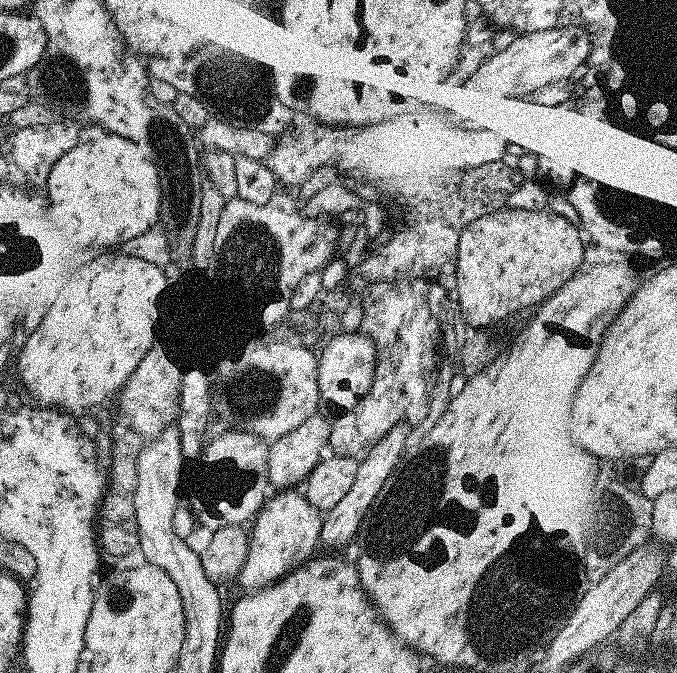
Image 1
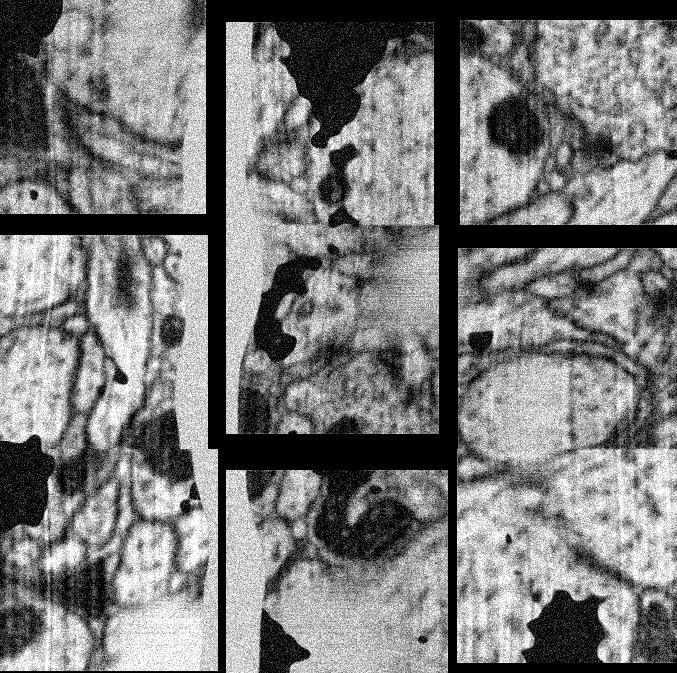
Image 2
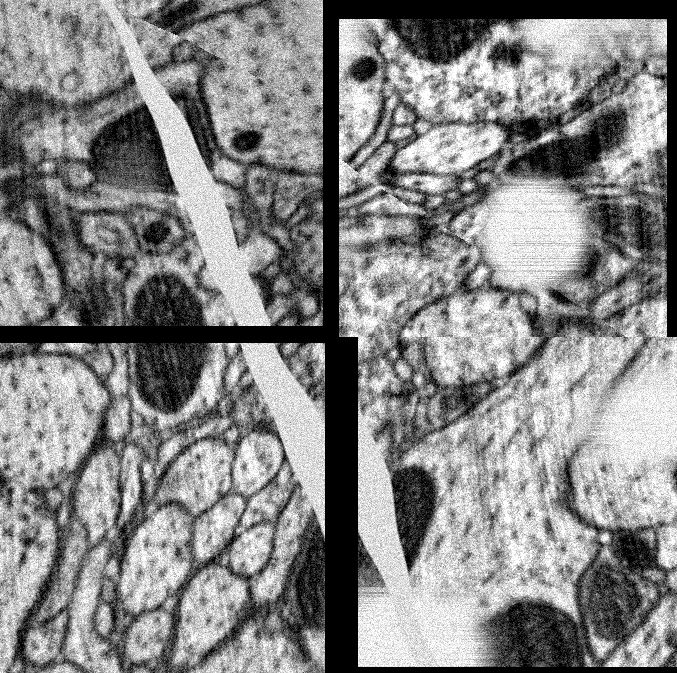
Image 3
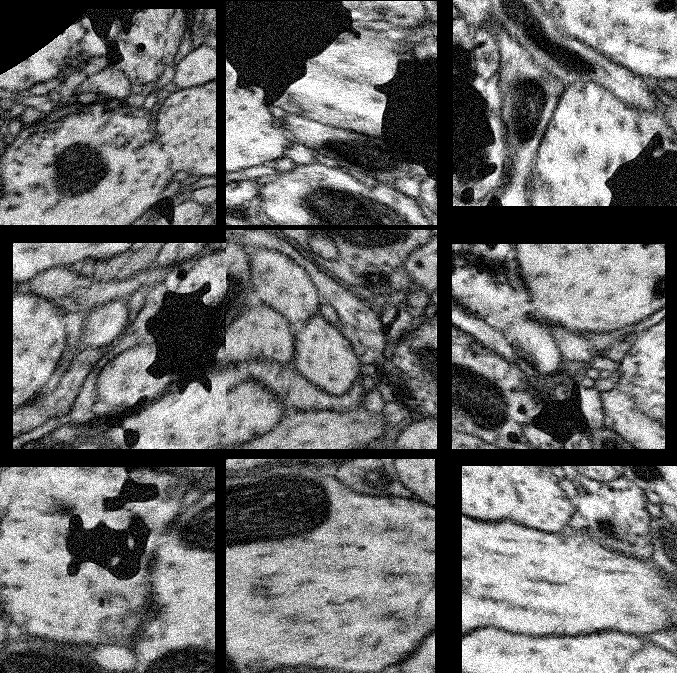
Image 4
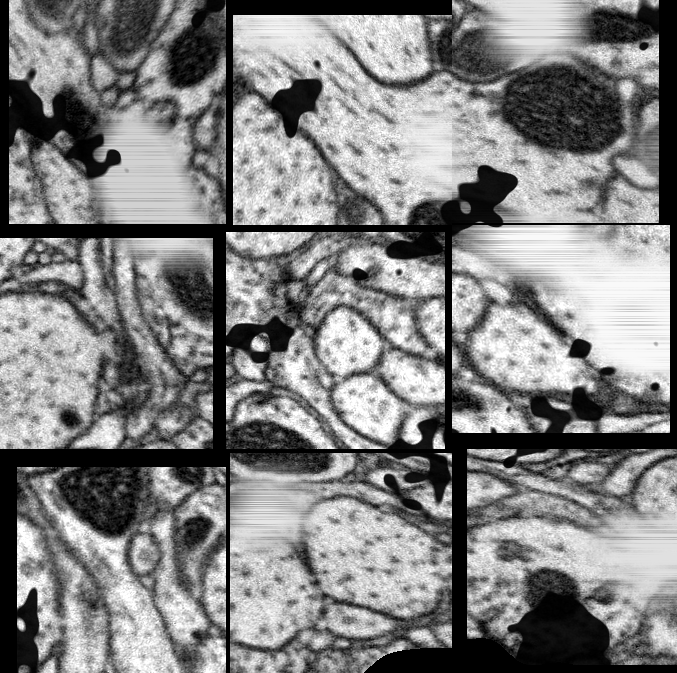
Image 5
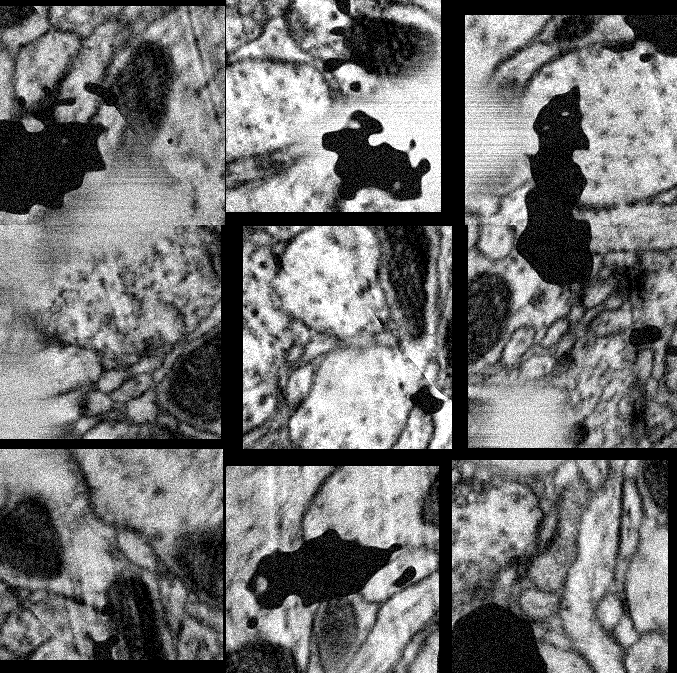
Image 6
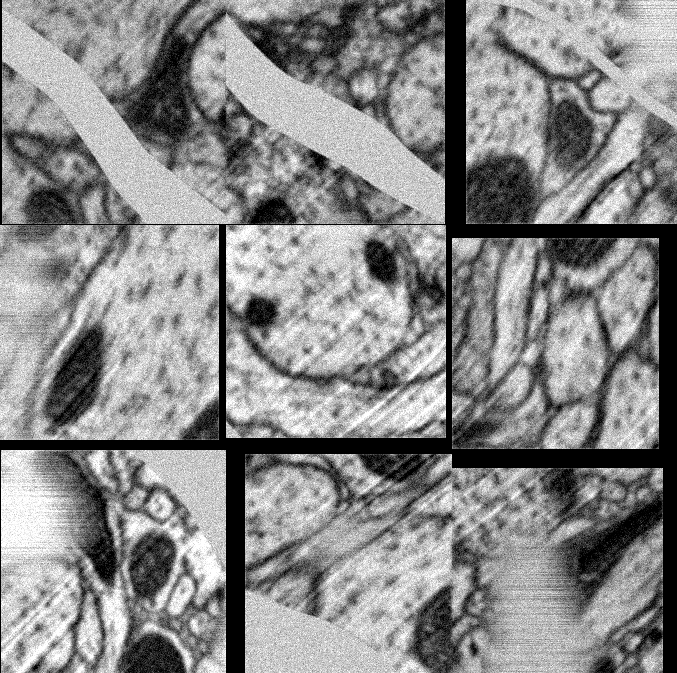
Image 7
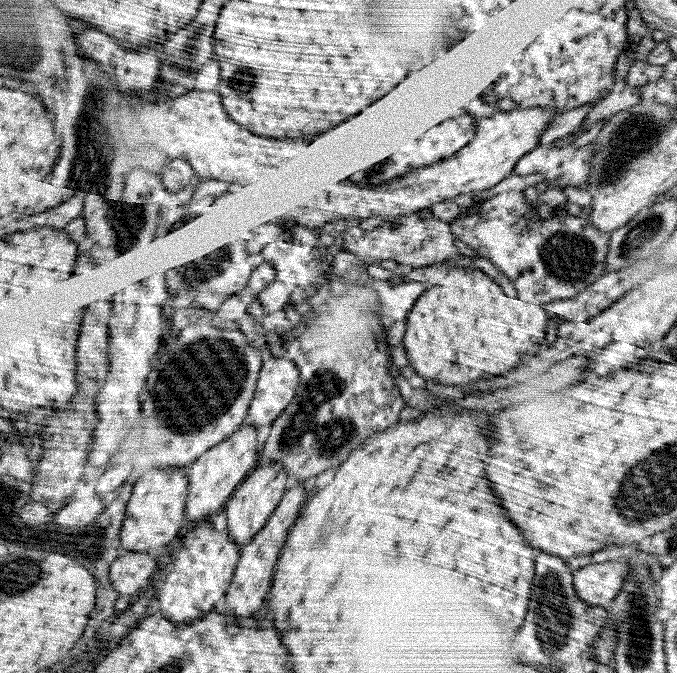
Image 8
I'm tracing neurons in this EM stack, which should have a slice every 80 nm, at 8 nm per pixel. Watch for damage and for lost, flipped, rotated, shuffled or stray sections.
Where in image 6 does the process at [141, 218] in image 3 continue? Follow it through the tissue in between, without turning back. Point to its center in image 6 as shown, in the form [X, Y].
[499, 239]

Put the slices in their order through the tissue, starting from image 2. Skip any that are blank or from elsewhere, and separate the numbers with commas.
2, 8, 7, 6, 1, 3, 5, 4

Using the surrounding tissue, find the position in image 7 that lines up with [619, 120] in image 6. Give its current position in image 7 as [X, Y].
[312, 269]

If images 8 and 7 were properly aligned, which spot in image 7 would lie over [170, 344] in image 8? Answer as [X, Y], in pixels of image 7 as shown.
[131, 634]

